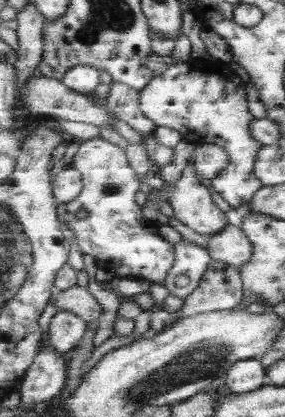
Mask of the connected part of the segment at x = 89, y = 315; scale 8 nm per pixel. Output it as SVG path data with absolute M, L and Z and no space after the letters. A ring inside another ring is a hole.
M78 285L54 295L52 304L59 310L66 310L81 316L87 323L93 325L98 325L98 319L102 317L102 307L96 301L96 297L87 288L78 287Z

